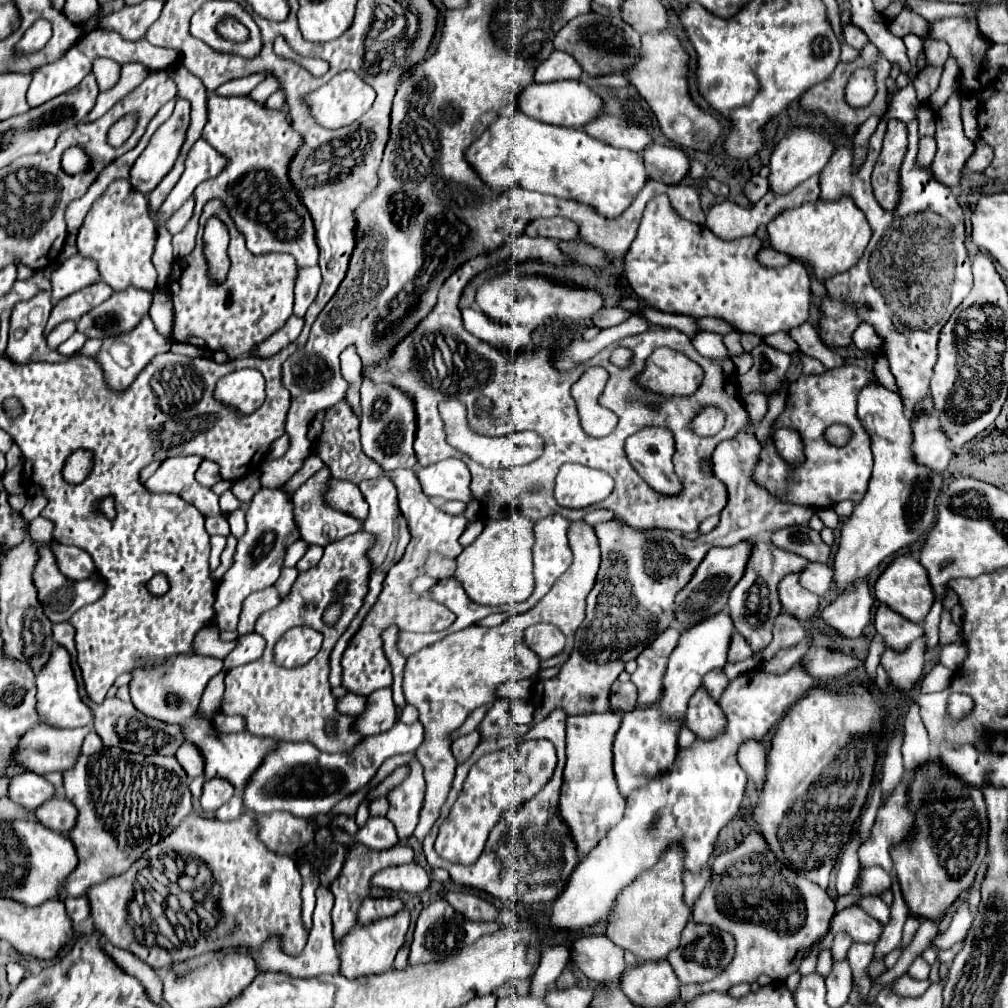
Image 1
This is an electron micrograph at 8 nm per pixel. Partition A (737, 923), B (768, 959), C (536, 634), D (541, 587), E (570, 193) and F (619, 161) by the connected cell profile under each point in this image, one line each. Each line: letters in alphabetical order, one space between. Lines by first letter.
A B
C
D
E F

